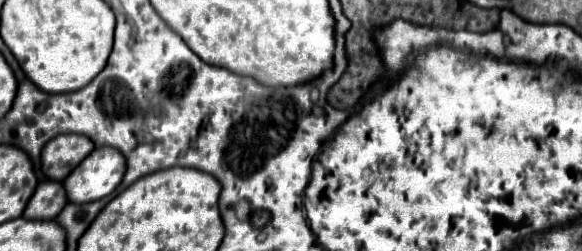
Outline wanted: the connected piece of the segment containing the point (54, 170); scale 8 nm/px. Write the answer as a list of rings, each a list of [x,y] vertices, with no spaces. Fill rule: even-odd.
[[[58,135],[42,149],[42,173],[52,181],[64,181],[66,175],[94,149],[84,135]]]

